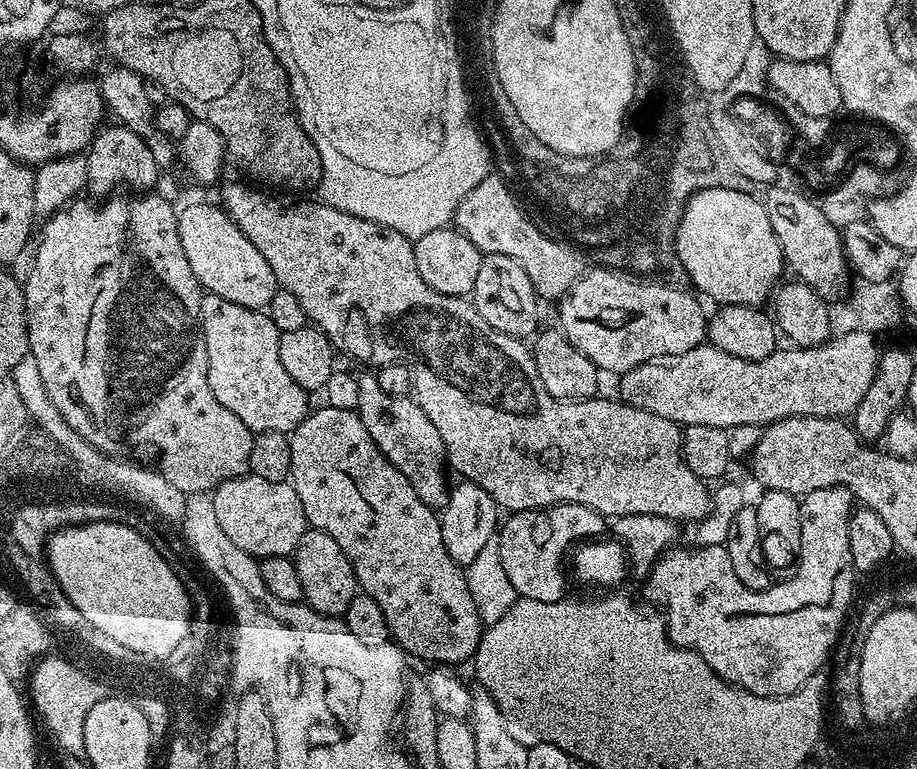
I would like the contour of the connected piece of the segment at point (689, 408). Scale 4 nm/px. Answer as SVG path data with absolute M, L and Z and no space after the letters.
M842 333L835 338L825 340L812 348L797 346L777 347L770 358L750 362L746 358L734 358L707 342L699 344L686 354L665 356L663 360L651 360L619 377L619 399L625 404L650 410L658 418L687 426L714 426L725 430L734 426L758 424L767 426L775 420L791 416L835 416L847 417L855 412L858 402L862 402L866 390L876 377L876 367L880 361L881 345L876 345L877 337L870 333Z

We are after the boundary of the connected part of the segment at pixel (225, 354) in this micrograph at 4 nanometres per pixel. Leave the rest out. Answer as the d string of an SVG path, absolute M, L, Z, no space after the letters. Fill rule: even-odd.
M205 295L200 301L200 329L204 332L206 354L208 355L208 377L210 390L214 390L214 398L226 406L226 410L238 414L242 422L253 434L257 432L282 432L290 434L307 418L310 405L309 393L304 391L286 369L282 366L282 358L278 358L278 342L280 333L267 311L238 306L234 302L226 302L226 298Z

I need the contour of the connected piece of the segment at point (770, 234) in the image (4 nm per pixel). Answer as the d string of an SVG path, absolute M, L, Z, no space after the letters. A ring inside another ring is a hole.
M702 189L689 198L681 216L676 234L678 258L691 287L705 292L717 305L767 305L774 292L772 283L786 272L782 246L770 226L764 200L756 199L737 190Z

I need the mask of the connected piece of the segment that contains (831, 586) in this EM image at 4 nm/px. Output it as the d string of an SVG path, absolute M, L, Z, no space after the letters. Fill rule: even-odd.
M830 486L822 490L814 490L810 494L806 494L800 500L800 513L802 514L802 538L800 539L800 551L796 564L796 573L789 580L773 583L771 588L755 592L746 586L742 586L742 582L738 582L738 574L734 574L734 566L730 566L730 554L724 549L723 543L708 544L705 548L680 548L681 546L673 547L671 550L664 553L657 560L651 572L646 577L648 583L647 599L653 605L659 606L662 609L662 615L668 626L668 639L680 648L690 648L698 653L703 660L709 664L716 672L720 679L731 684L732 687L741 689L750 694L758 694L759 696L771 696L773 698L783 698L794 694L802 685L809 680L815 672L821 671L825 666L824 663L833 655L834 649L837 647L838 641L841 639L840 627L844 624L844 615L848 612L848 607L852 604L852 587L856 584L858 573L852 566L850 558L850 518L854 511L854 497L849 488L841 488L840 486Z

